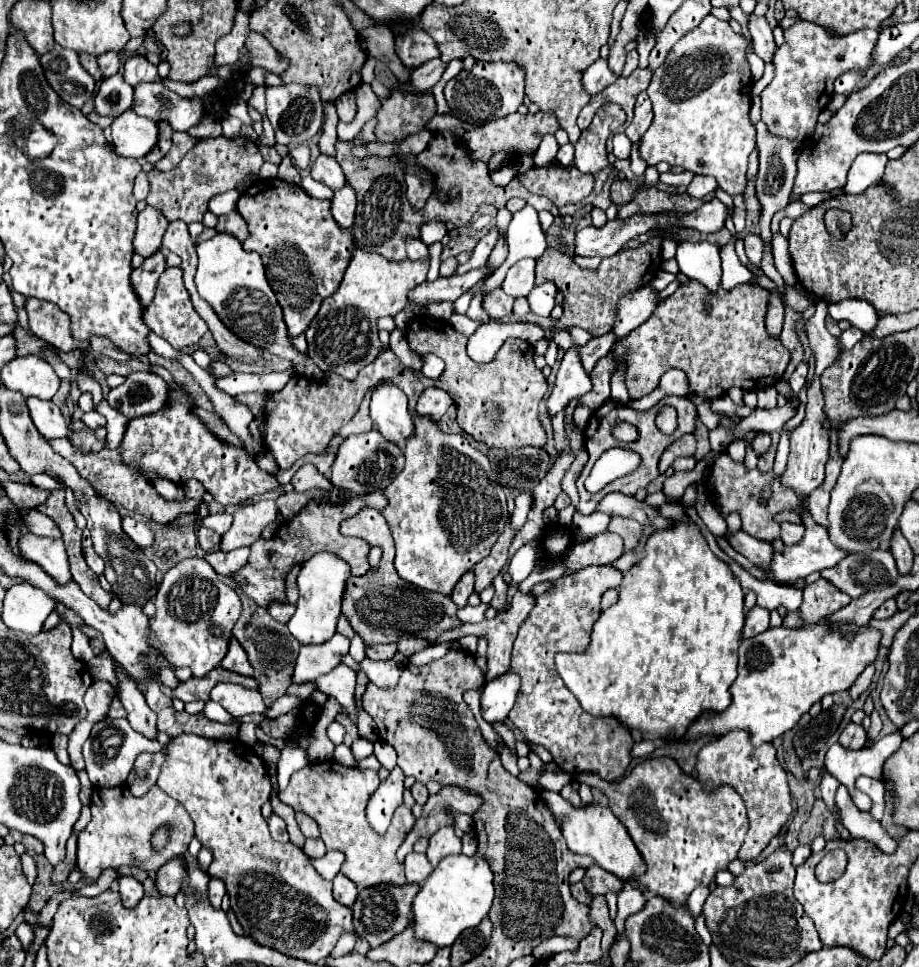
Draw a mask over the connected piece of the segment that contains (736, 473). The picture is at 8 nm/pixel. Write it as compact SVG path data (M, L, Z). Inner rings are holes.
M727 452L719 454L711 464L709 478L707 478L707 492L711 504L723 518L727 518L731 512L737 512L743 522L743 532L769 544L781 538L781 524L775 520L775 516L783 510L793 512L799 508L799 496L795 494L795 490L783 488L781 476L775 476L773 472L761 472L759 468L749 470L743 462L735 462ZM765 486L771 486L771 496L767 500L761 500Z

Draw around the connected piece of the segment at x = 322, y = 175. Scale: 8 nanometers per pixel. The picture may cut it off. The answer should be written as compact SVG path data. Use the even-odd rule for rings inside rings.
M319 156L313 166L311 166L311 176L323 184L327 184L331 190L339 190L345 184L345 176L341 166L337 164L335 158L329 156Z

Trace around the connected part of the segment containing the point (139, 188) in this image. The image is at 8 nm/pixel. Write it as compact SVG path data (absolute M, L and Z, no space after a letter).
M141 172L137 178L135 178L135 188L133 188L133 196L137 200L145 200L149 194L149 180L147 180L147 174Z

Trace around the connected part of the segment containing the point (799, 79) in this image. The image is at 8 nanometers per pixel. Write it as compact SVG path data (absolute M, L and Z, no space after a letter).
M797 20L785 30L785 42L779 46L773 66L775 78L761 92L761 120L773 138L807 140L817 124L817 116L827 108L833 96L833 82L851 68L867 68L877 30L859 30L841 38L833 38L813 22Z

